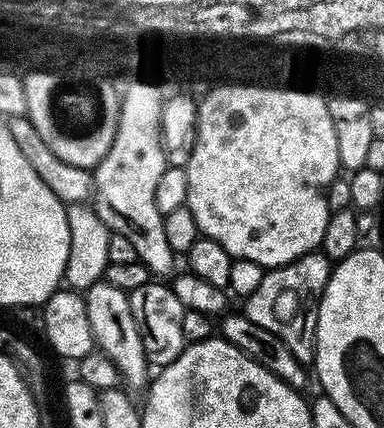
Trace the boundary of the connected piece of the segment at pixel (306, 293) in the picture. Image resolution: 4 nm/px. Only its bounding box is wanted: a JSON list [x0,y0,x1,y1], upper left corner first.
[242,251,333,367]

